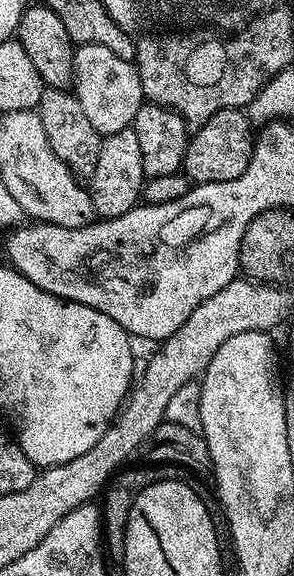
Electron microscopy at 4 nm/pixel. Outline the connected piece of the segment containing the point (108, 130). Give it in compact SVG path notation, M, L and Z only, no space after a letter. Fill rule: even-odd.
M94 42L78 45L73 51L72 89L87 120L91 120L91 128L102 136L130 129L145 96L136 65L115 56L111 48L103 48L103 44Z

